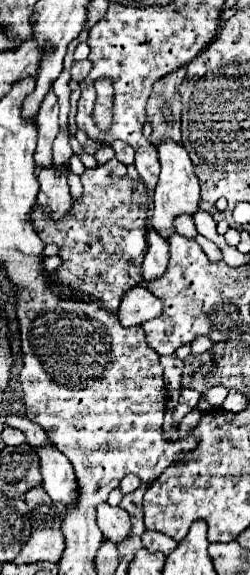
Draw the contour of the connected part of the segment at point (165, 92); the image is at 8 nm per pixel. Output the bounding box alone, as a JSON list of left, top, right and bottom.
[147,67,187,147]

